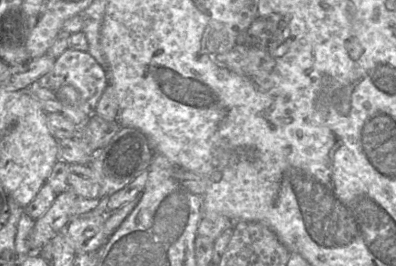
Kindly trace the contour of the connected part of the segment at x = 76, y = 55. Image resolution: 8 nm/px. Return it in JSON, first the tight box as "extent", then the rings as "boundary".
{"extent":[43,48,107,129],"boundary":[[[68,48],[54,59],[53,68],[45,76],[43,83],[54,92],[62,85],[70,85],[76,90],[77,103],[62,104],[61,113],[79,129],[85,128],[89,118],[95,113],[95,107],[107,87],[107,77],[103,68],[88,52]]]}

